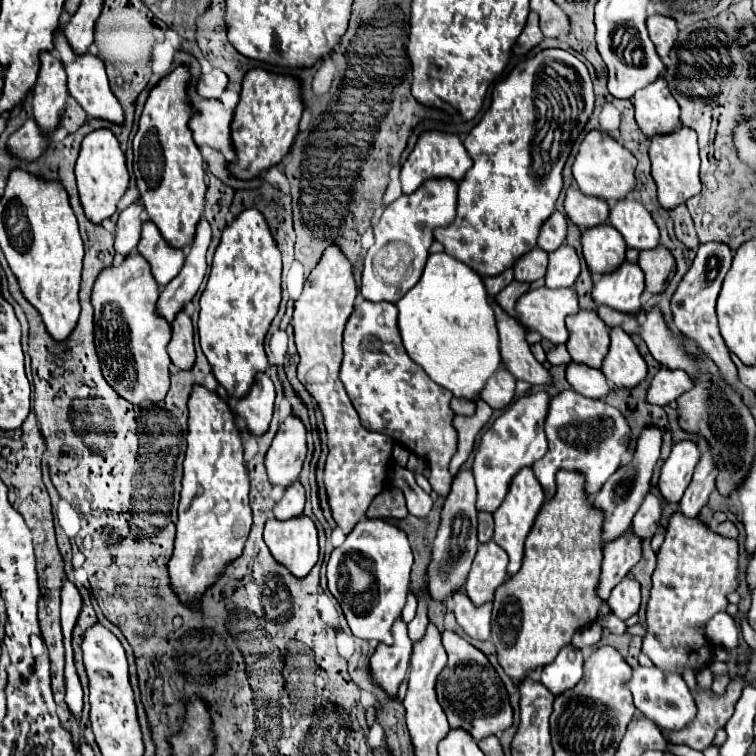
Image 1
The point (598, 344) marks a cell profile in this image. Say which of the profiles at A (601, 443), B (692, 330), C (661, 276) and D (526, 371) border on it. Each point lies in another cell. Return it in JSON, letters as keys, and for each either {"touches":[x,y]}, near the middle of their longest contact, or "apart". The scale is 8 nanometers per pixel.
{"A":"apart","B":"apart","C":"apart","D":"apart"}

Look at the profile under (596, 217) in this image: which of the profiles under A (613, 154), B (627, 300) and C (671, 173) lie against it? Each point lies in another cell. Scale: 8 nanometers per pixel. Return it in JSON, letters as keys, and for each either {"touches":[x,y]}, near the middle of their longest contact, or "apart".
{"A":{"touches":[591,195]},"B":"apart","C":"apart"}

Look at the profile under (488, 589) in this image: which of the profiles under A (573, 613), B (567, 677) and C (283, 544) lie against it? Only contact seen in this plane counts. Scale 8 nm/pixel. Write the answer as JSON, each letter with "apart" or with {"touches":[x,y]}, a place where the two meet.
{"A":{"touches":[497,588]},"B":"apart","C":"apart"}

